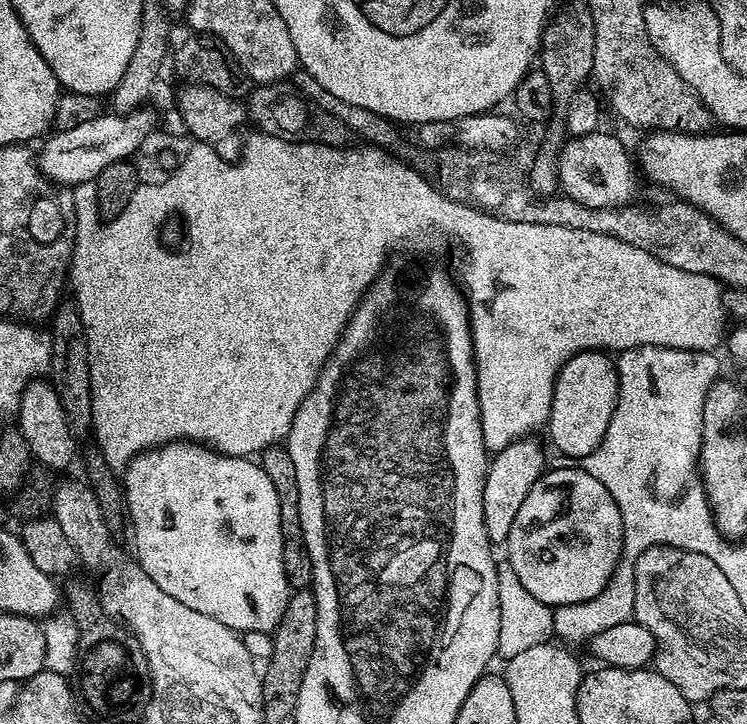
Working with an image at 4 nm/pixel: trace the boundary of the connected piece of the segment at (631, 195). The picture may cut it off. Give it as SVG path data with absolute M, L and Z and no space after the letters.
M597 130L584 136L573 136L560 150L560 188L563 195L574 198L574 202L582 202L582 206L621 208L624 204L633 203L637 199L636 172L638 176L638 168L630 152L611 131Z

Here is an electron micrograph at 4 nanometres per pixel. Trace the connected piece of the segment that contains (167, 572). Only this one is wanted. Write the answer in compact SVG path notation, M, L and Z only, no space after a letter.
M173 442L150 448L147 452L139 452L128 463L122 476L124 476L124 500L128 503L128 516L132 519L132 532L136 535L134 558L140 564L140 569L150 578L154 578L158 590L166 590L170 598L190 606L190 610L198 610L198 614L206 614L222 622L222 626L230 626L230 630L235 632L241 634L250 630L275 632L278 622L282 622L282 614L286 614L290 589L282 558L282 522L278 510L278 493L274 490L274 482L266 478L259 463L255 459L243 456L224 456L211 447L195 442Z

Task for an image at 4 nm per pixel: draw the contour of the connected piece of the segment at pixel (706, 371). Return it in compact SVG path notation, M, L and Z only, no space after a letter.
M638 346L628 348L615 357L614 363L618 382L620 383L620 397L616 400L616 409L610 418L610 426L596 447L600 451L600 477L598 482L610 490L618 510L622 514L622 522L628 520L708 520L708 508L704 508L704 496L700 496L700 484L696 484L696 472L692 472L692 456L700 452L700 443L704 438L704 403L708 391L713 384L721 379L720 360L716 352L691 352L677 348L663 348L662 346Z

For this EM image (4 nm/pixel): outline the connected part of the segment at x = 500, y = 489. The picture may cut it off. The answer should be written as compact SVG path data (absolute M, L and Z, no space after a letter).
M536 438L514 441L510 446L495 453L488 465L486 482L482 490L482 518L488 539L493 545L507 545L510 526L514 526L514 518L522 507L522 501L526 498L526 494L530 494L534 482L538 482L538 478L546 471L544 448L538 441L532 439Z

